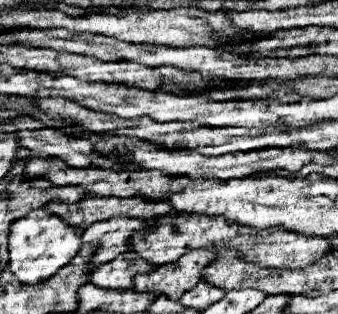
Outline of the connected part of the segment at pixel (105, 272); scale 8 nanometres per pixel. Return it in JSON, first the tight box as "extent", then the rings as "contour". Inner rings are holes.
{"extent":[91,251,155,289],"contour":[[[127,251],[109,263],[97,265],[91,273],[91,283],[103,289],[129,289],[137,273],[147,273],[151,269],[155,269],[155,265],[141,259],[139,253]]]}

